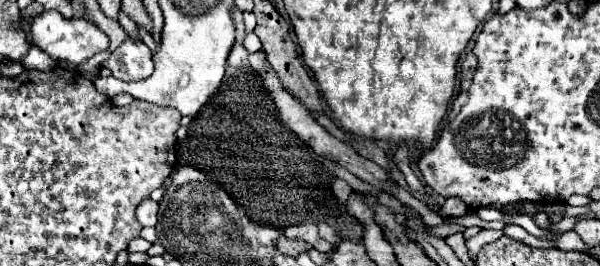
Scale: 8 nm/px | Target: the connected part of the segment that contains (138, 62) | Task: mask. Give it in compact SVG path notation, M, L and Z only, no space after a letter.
M127 38L125 44L121 44L107 62L103 62L105 68L111 70L111 74L123 82L135 82L149 78L153 74L153 60L151 50L143 42L135 42Z

